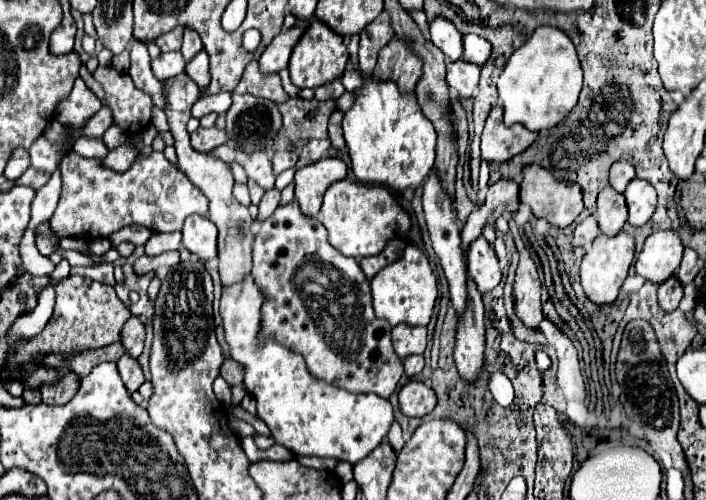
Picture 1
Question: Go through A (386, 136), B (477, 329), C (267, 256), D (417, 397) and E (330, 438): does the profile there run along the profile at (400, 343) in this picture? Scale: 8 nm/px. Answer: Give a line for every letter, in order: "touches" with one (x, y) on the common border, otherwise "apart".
A: apart
B: apart
C: touches (393, 346)
D: apart
E: apart

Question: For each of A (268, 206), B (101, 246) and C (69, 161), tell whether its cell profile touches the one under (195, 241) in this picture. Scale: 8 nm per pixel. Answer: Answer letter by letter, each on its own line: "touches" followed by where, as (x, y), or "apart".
A: apart
B: apart
C: touches (192, 214)

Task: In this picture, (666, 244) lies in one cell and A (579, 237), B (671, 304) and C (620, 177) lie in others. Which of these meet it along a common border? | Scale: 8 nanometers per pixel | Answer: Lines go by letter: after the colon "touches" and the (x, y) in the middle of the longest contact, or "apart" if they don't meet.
A: apart
B: touches (666, 279)
C: apart

